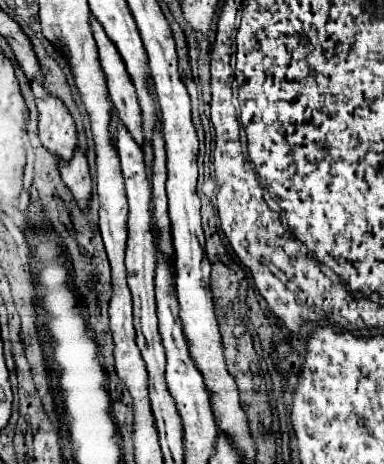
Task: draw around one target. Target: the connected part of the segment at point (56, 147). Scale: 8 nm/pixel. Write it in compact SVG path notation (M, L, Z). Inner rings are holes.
M47 96L37 100L39 108L39 140L41 144L59 160L71 160L75 154L77 142L77 128L75 122L65 108L65 104L55 98Z

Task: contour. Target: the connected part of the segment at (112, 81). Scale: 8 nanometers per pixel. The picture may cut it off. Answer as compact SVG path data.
M91 18L91 28L93 28L97 48L99 48L99 62L105 72L105 78L107 78L109 98L117 110L119 120L131 134L131 138L143 148L145 136L143 136L143 128L141 128L141 108L139 108L139 100L135 96L135 86L131 84L131 76L129 76L115 44L107 38L107 34L103 32L103 26L95 18Z

